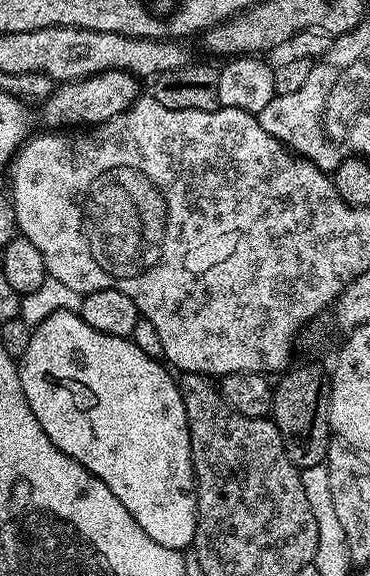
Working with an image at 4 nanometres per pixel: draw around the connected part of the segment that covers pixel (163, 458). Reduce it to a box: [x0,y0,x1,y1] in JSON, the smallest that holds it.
[18,311,196,552]

